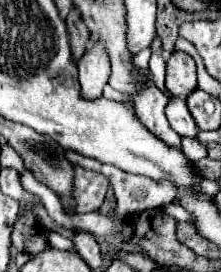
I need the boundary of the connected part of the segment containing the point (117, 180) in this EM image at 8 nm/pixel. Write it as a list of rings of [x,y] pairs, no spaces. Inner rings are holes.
[[[65,151],[65,157],[73,165],[81,165],[85,169],[103,173],[111,181],[111,187],[115,189],[115,197],[117,197],[117,207],[115,207],[113,219],[125,219],[137,211],[145,211],[149,207],[155,209],[161,203],[173,203],[173,197],[175,197],[173,183],[167,183],[167,181],[155,183],[153,179],[125,173],[113,165],[103,165],[97,159],[79,155],[75,151]]]

